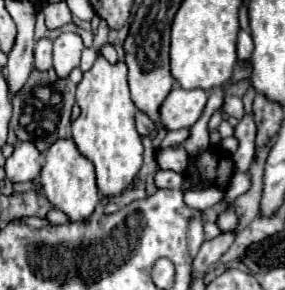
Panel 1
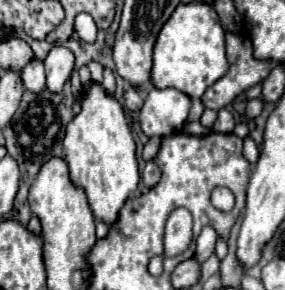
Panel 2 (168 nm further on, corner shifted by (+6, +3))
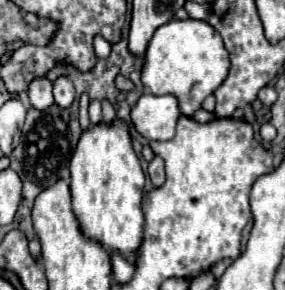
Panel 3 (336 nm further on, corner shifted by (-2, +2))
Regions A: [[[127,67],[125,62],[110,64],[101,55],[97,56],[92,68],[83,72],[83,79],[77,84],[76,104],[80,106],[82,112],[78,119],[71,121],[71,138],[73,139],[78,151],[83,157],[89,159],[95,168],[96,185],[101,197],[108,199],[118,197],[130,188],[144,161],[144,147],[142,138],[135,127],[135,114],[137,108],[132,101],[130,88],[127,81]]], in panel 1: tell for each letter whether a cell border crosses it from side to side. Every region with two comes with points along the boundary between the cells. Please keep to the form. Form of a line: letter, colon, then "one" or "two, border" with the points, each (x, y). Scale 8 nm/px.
A: one

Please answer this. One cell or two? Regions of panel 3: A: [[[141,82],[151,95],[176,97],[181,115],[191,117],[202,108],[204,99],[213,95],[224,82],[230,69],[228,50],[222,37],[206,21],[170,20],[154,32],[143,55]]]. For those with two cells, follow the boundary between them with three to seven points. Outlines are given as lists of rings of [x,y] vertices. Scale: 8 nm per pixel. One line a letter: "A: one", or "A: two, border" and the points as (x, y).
A: one

